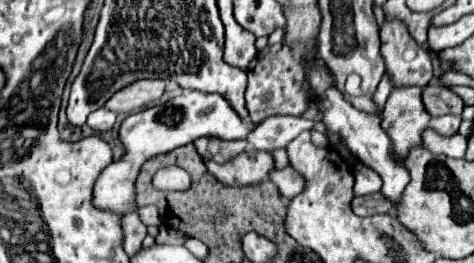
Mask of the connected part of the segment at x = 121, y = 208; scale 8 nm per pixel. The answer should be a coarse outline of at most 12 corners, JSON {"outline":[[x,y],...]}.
{"outline":[[201,91],[133,113],[125,153],[95,181],[93,205],[126,215],[141,165],[197,137],[245,139],[221,95]]}

